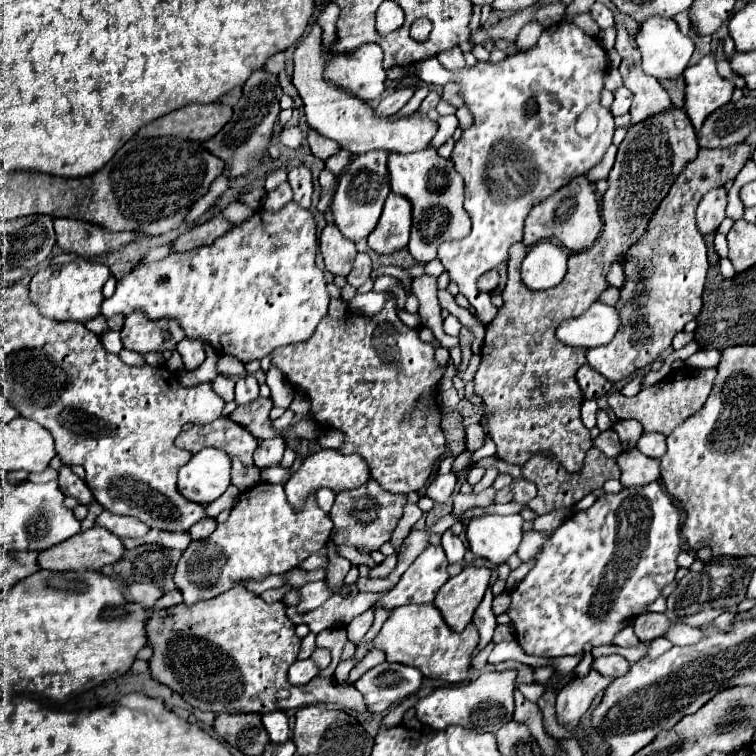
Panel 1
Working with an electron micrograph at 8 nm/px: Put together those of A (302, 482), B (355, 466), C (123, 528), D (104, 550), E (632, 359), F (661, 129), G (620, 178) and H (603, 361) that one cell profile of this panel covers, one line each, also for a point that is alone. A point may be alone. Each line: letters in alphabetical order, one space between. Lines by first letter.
A B
C
D
E H
F G

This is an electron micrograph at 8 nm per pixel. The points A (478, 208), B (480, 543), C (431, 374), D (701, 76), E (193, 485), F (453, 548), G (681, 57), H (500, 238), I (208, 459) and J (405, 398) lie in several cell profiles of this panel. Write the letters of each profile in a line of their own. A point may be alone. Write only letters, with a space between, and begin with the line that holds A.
A H
B
C J
D
E I
F
G

